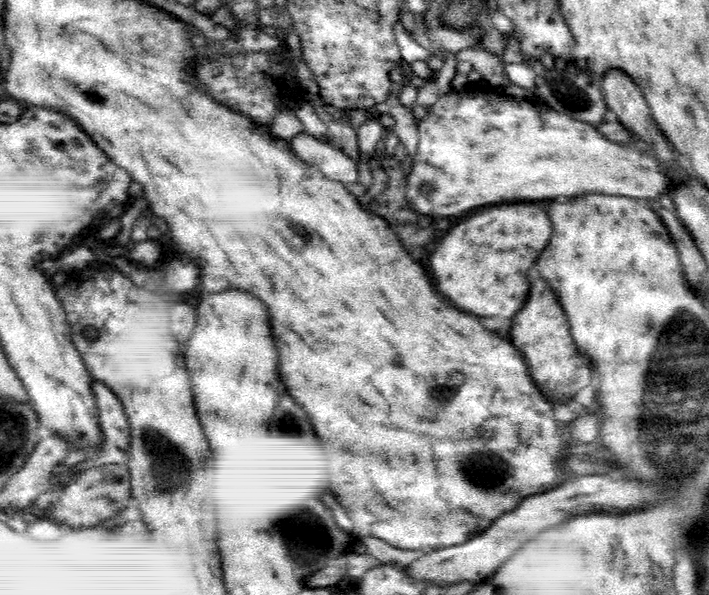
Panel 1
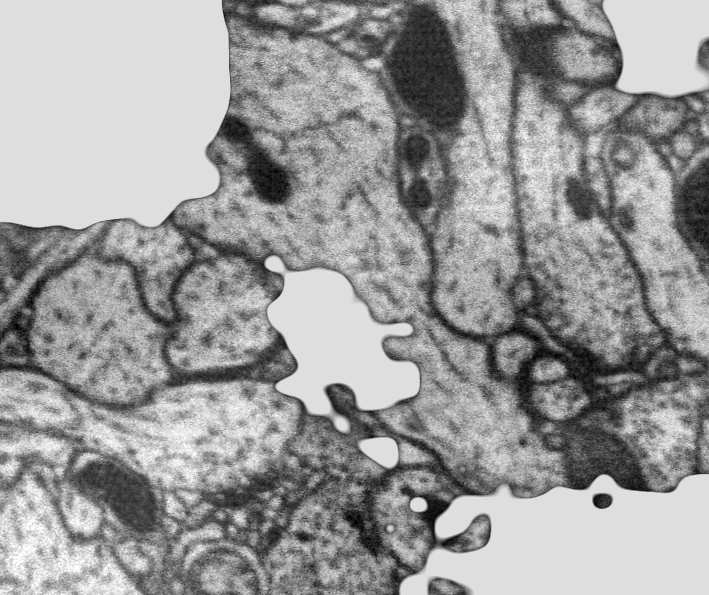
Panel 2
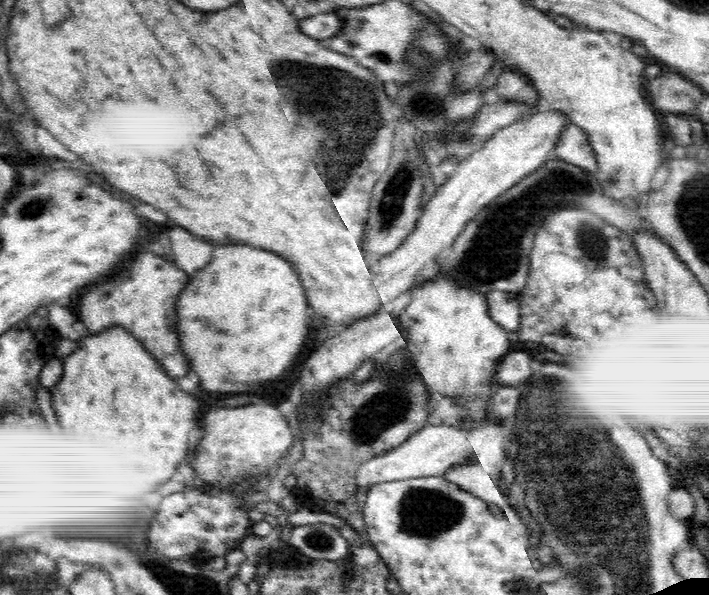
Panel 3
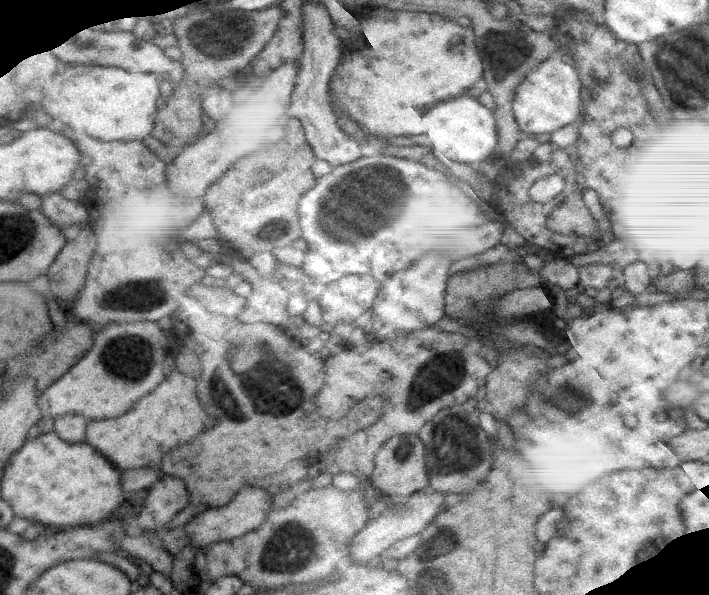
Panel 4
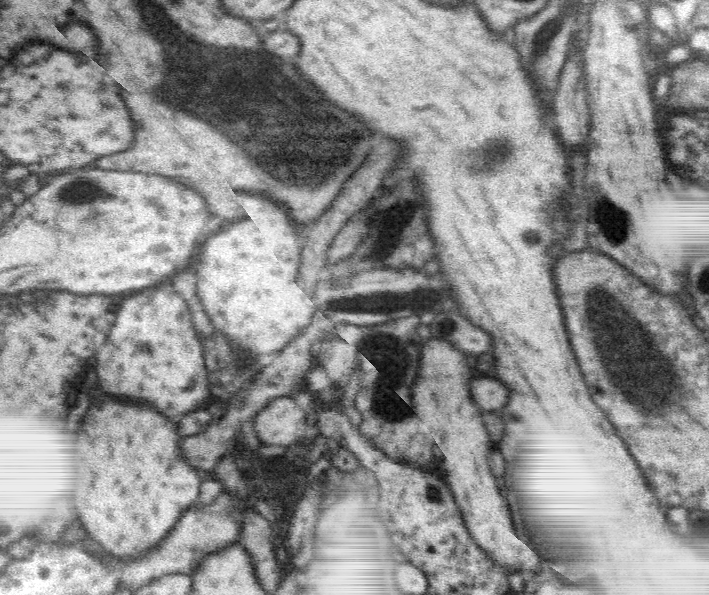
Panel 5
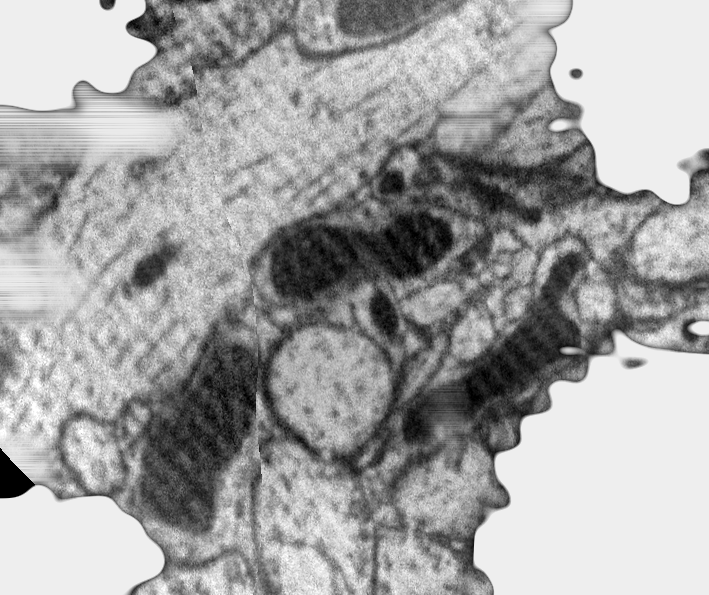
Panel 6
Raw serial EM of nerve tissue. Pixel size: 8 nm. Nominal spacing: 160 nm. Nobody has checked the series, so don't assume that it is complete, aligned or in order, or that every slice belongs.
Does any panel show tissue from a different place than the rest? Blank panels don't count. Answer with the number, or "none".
4

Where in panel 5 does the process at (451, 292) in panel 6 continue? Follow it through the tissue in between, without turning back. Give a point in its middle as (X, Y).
(339, 357)

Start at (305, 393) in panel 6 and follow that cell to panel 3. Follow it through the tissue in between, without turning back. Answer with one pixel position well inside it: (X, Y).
(242, 320)

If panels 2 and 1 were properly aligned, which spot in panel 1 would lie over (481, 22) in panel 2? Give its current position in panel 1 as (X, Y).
(251, 582)

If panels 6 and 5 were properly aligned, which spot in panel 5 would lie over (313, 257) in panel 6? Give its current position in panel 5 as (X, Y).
(378, 250)

